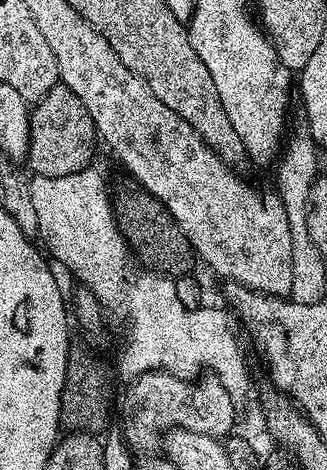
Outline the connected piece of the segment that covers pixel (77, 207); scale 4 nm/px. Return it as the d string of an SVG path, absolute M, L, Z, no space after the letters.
M96 168L79 170L70 176L33 177L28 183L30 200L34 200L34 212L38 212L38 238L44 241L43 249L56 258L74 274L83 285L105 303L107 309L124 322L124 343L120 346L120 374L124 380L142 376L151 370L164 370L179 378L195 379L201 372L215 374L234 400L240 394L240 370L236 367L236 338L228 326L204 326L203 309L191 310L178 300L176 283L166 274L145 268L128 247L116 222L116 212L110 190L104 187L104 178Z

